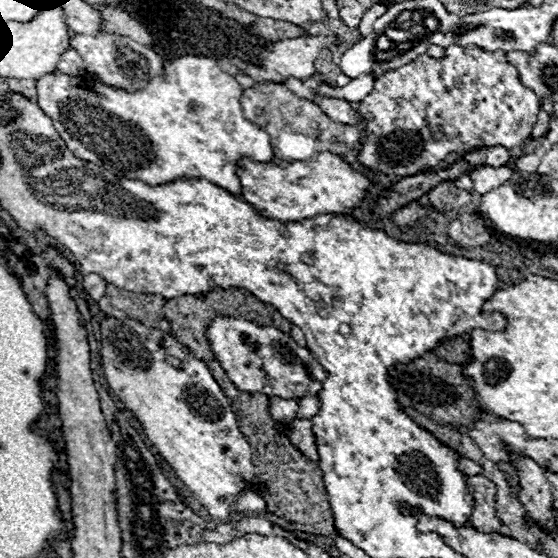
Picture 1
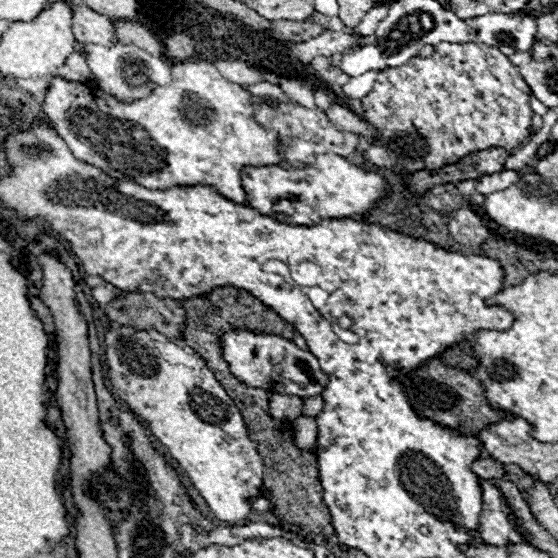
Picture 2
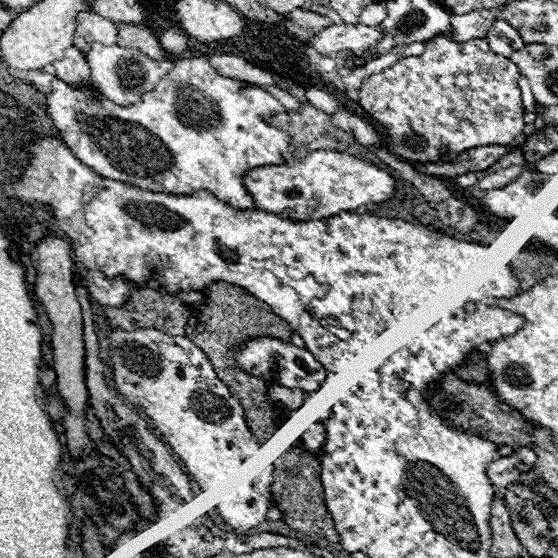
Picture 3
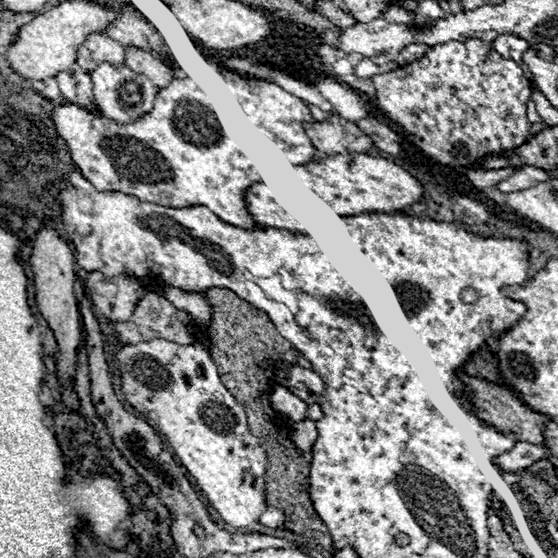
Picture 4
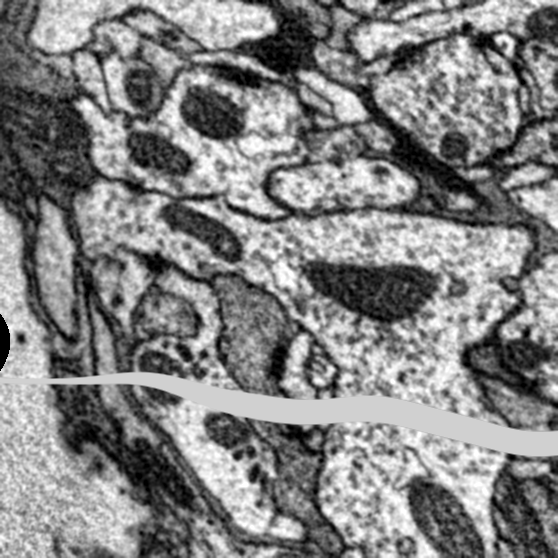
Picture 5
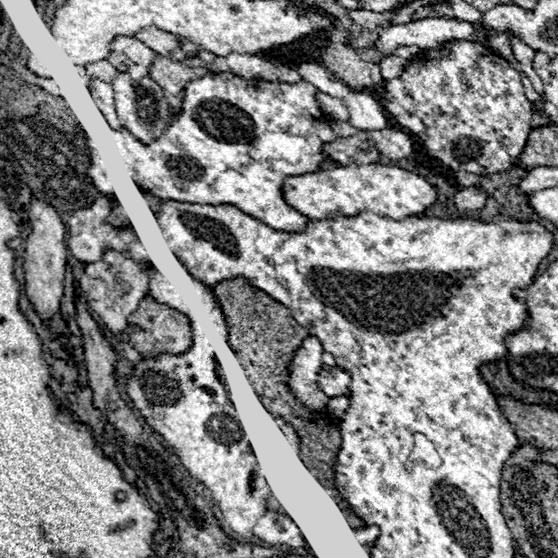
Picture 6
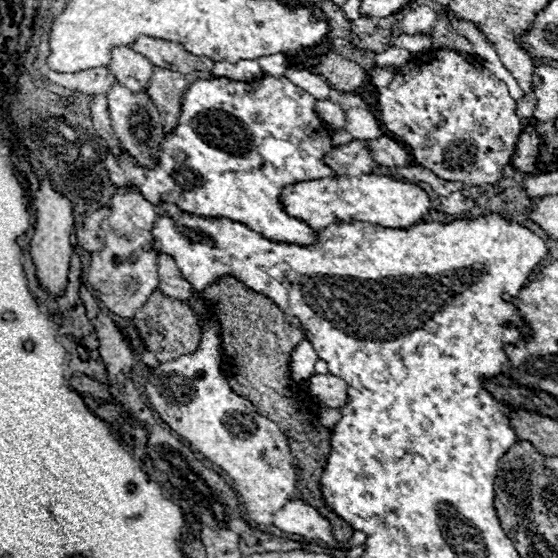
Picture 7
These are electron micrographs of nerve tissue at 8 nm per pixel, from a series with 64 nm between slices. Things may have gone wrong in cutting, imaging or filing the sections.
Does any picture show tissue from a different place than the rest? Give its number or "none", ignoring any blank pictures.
none

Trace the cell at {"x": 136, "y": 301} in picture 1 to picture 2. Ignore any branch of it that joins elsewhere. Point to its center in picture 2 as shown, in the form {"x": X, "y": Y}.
{"x": 143, "y": 312}

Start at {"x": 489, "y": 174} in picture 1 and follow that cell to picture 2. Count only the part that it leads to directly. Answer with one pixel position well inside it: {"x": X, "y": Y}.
{"x": 497, "y": 182}

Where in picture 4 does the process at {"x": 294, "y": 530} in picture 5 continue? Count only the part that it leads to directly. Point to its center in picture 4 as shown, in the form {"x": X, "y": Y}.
{"x": 274, "y": 518}

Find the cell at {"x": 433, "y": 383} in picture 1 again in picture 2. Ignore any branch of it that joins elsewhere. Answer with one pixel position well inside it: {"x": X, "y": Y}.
{"x": 439, "y": 392}

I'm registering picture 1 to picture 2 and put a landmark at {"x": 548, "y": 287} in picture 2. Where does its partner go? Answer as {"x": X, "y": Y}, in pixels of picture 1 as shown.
{"x": 548, "y": 287}

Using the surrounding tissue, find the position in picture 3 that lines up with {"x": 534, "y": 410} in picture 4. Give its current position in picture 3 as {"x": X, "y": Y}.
{"x": 535, "y": 419}

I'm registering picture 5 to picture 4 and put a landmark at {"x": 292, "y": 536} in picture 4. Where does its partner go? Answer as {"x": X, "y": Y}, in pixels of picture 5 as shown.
{"x": 298, "y": 542}

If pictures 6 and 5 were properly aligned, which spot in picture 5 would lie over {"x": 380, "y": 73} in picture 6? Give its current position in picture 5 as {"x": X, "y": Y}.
{"x": 370, "y": 72}

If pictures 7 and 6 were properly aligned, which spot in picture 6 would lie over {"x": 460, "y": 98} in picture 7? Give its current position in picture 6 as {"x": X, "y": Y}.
{"x": 470, "y": 92}

